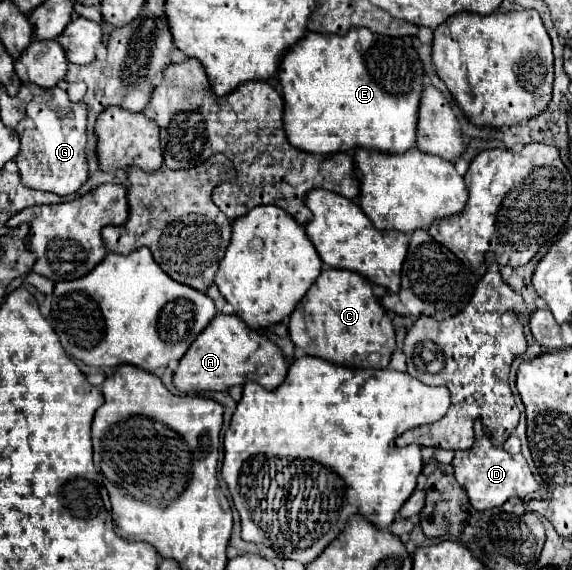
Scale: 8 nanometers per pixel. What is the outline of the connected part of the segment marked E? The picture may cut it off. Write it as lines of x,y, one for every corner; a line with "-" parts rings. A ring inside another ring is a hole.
351,27
345,35
321,35
321,33
307,33
299,43
295,43
287,55
283,57
279,65
279,81
283,87
283,99
285,99
285,133
289,143
295,149
307,151
307,153
353,153
355,149
369,149
369,151
381,151
381,153
405,153
415,147
417,141
417,115
419,115
419,103
421,103
421,91
423,91
423,79
425,71
419,61
417,51
413,45
407,45
401,37
383,37
377,33
371,33
367,27

